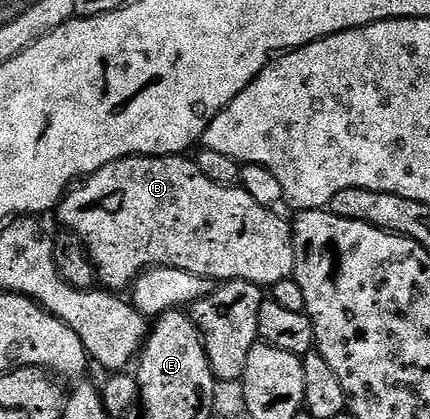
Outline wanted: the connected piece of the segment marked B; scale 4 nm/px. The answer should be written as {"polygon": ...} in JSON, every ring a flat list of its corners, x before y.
{"polygon":[[169,154,168,156,152,156,151,158,125,158,116,160,104,168,100,168,96,173,89,175,81,184,75,185,67,193,66,197,58,203,56,215,63,222,65,229,69,233,75,234,85,246,90,254,90,259,94,262,94,267,98,273,98,282,107,291,122,292,122,289,133,287,133,284,144,270,153,270,155,266,171,266,180,268,184,272,192,272,196,276,214,279,215,283,223,282,251,282,263,288,276,285,280,280,294,277,294,231,291,223,286,222,271,207,256,204,252,196,242,189,241,185,221,186,212,184,200,168,189,158,180,154]]}

